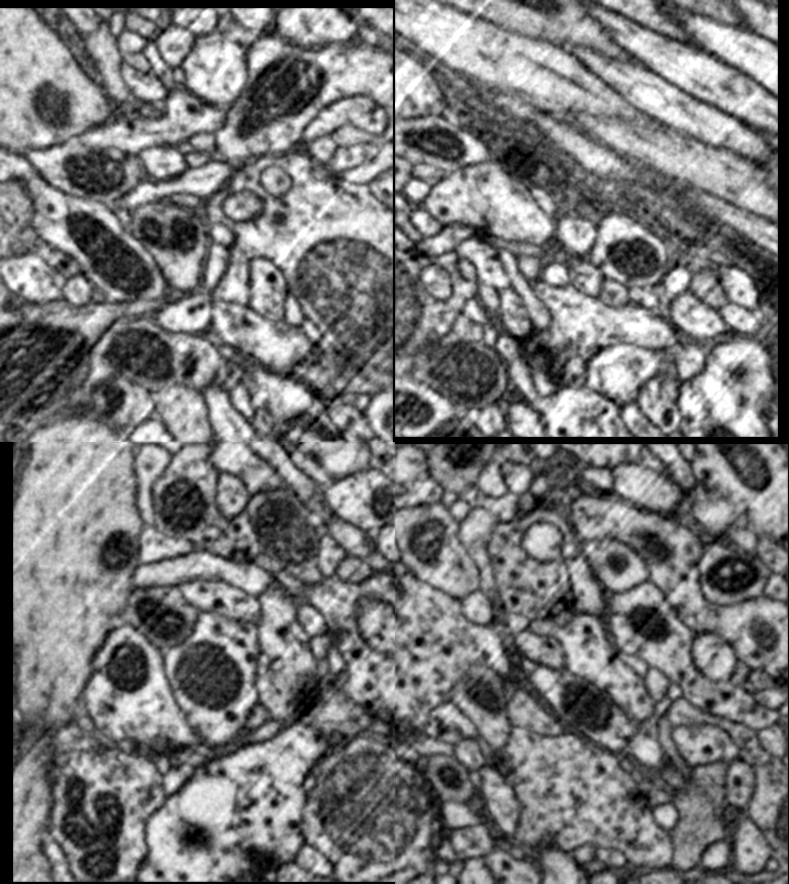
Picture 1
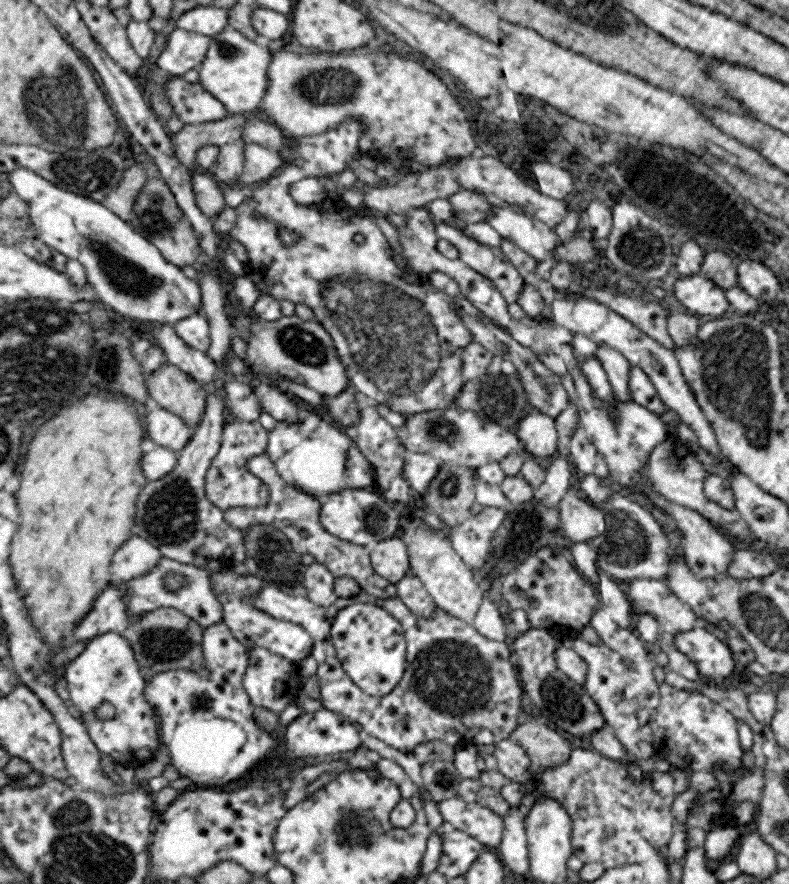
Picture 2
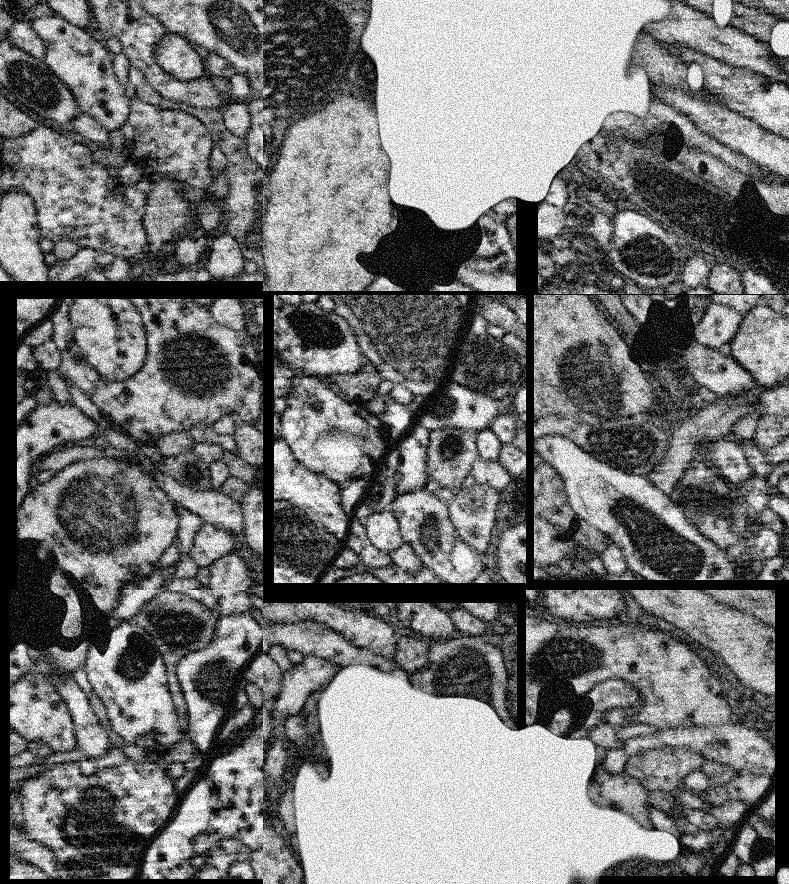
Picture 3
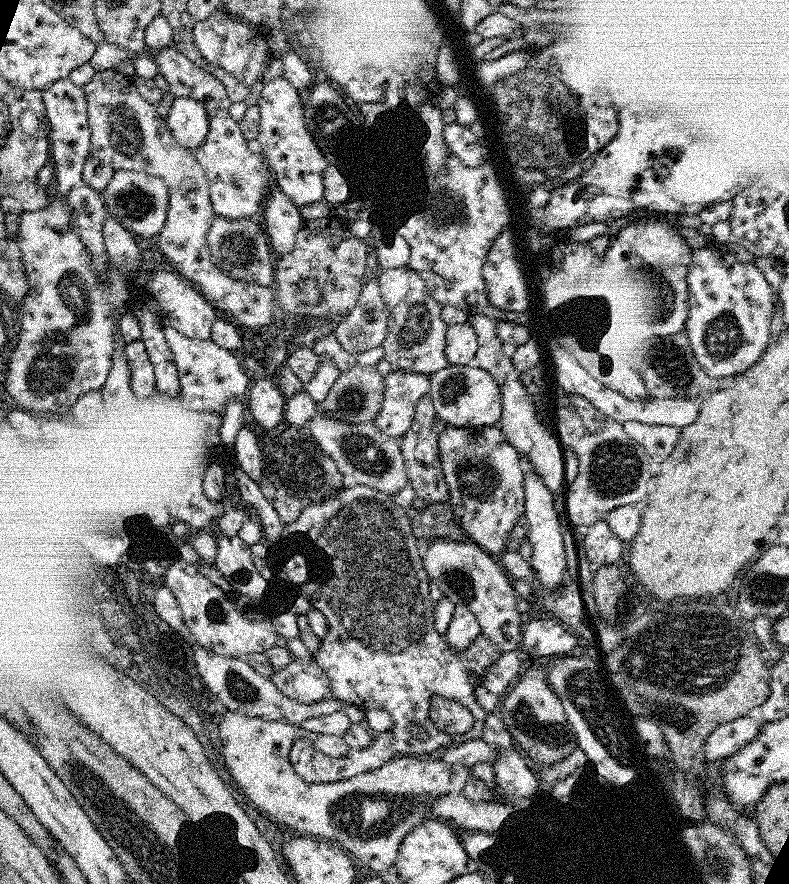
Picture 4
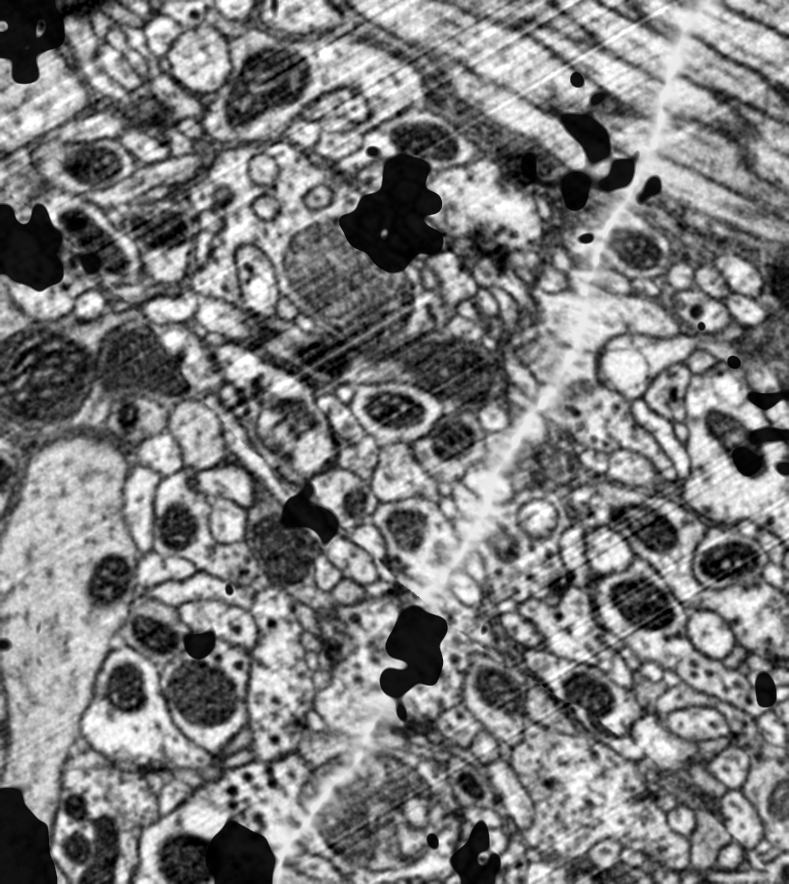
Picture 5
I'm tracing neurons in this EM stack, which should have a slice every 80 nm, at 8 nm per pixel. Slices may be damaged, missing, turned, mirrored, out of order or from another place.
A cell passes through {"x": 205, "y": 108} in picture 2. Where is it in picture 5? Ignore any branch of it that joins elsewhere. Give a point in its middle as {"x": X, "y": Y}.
{"x": 112, "y": 61}

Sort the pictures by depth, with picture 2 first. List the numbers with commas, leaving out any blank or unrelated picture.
2, 3, 4, 1, 5

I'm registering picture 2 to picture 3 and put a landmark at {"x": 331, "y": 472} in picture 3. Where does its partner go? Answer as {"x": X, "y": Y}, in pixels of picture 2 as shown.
{"x": 312, "y": 488}

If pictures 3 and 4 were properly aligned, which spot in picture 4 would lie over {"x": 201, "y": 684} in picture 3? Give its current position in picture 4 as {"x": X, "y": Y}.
{"x": 663, "y": 301}

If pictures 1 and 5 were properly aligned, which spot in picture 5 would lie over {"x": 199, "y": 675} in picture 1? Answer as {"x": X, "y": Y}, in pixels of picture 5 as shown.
{"x": 195, "y": 694}

